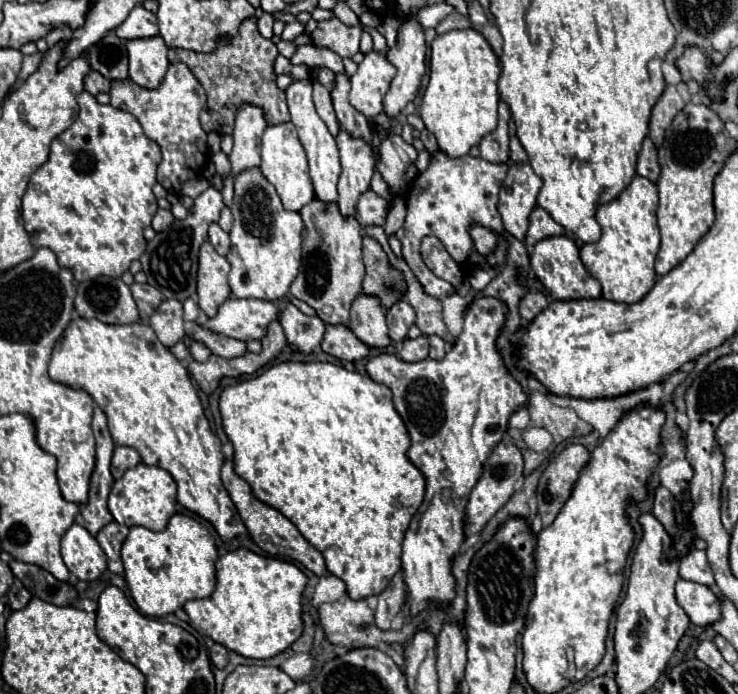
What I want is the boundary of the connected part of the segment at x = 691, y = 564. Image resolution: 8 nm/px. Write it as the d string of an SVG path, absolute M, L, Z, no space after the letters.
M693 549L687 557L683 557L681 565L679 565L679 575L681 575L681 579L701 583L701 585L707 585L707 587L715 589L713 569L711 569L711 565L707 561L705 551Z

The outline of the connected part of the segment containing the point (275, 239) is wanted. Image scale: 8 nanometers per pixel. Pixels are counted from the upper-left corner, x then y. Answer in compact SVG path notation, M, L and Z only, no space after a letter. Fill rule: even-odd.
M259 169L243 171L235 177L233 197L233 227L231 249L227 261L231 263L229 287L237 299L265 299L277 301L289 293L289 285L295 281L301 265L301 237L303 221L299 213L285 211L273 185L261 175Z

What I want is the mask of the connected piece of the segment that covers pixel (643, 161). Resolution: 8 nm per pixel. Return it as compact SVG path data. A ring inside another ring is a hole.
M645 137L643 141L643 149L639 153L639 161L637 161L637 175L647 177L649 181L657 181L661 175L661 167L657 161L657 147L653 145L653 141L649 137Z

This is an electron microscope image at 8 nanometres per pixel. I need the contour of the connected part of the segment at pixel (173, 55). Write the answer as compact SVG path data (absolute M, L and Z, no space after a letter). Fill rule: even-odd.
M255 17L245 19L239 27L239 33L235 35L235 41L231 41L231 45L227 45L227 47L219 47L215 53L193 53L193 51L185 51L185 49L169 49L169 61L185 63L191 69L191 73L199 79L199 83L203 85L203 89L207 93L207 105L205 105L205 111L201 113L201 127L207 133L213 131L219 135L233 133L237 109L245 103L261 107L269 125L289 121L285 91L281 91L275 85L277 75L275 75L273 65L275 65L277 55L279 53L277 53L275 43L259 35ZM231 65L241 67L241 75L237 79L233 79L229 75Z

